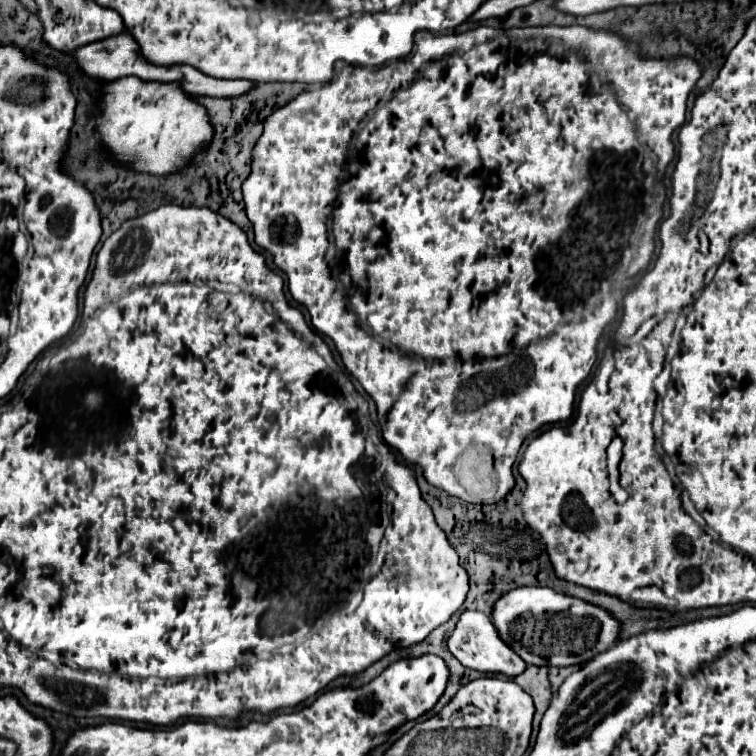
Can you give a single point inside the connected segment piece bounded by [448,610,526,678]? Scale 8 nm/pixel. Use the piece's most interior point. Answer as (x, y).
(474, 641)

